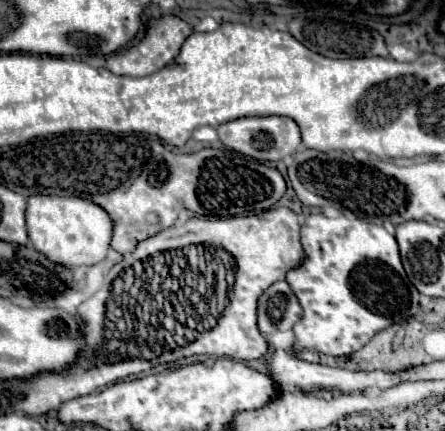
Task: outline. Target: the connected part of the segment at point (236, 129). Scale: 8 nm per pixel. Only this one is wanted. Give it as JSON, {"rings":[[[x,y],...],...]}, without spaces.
{"rings":[[[277,115],[233,119],[233,121],[219,125],[217,133],[219,133],[219,139],[227,147],[231,147],[243,155],[249,155],[253,159],[259,159],[259,161],[279,161],[287,155],[293,155],[297,151],[297,147],[301,145],[301,133],[299,133],[297,123],[289,117],[277,117]]]}

